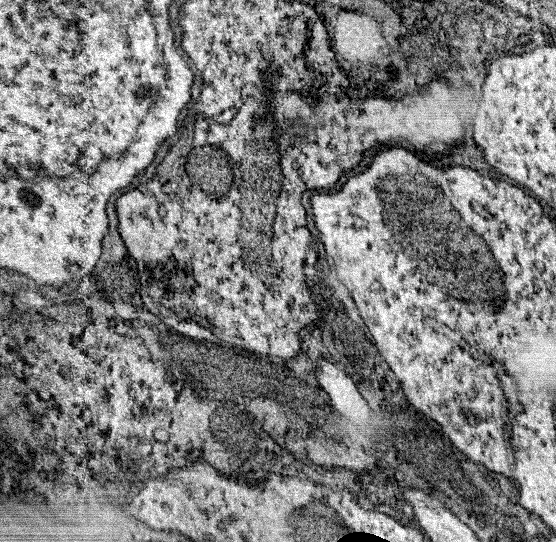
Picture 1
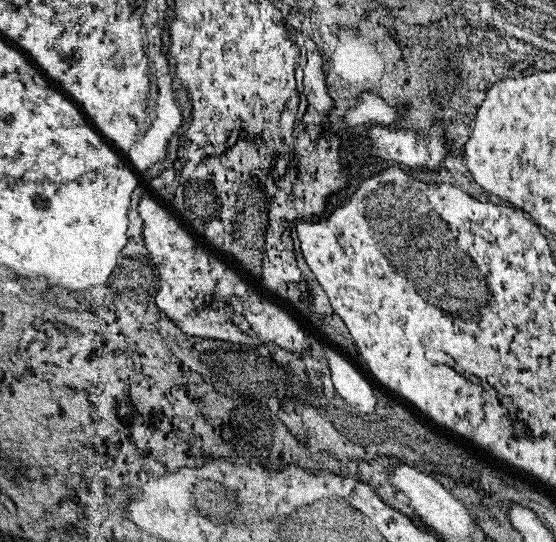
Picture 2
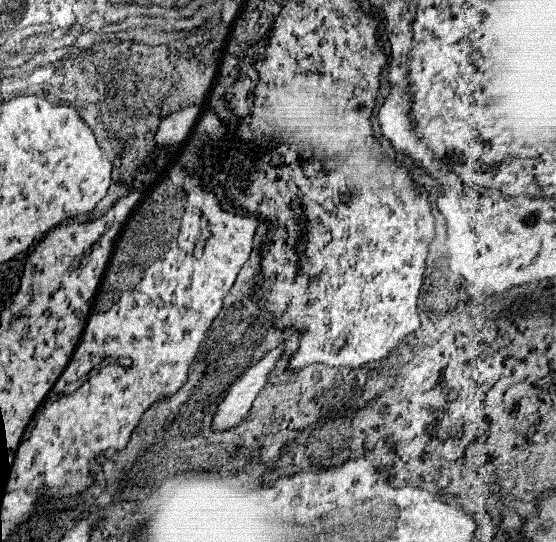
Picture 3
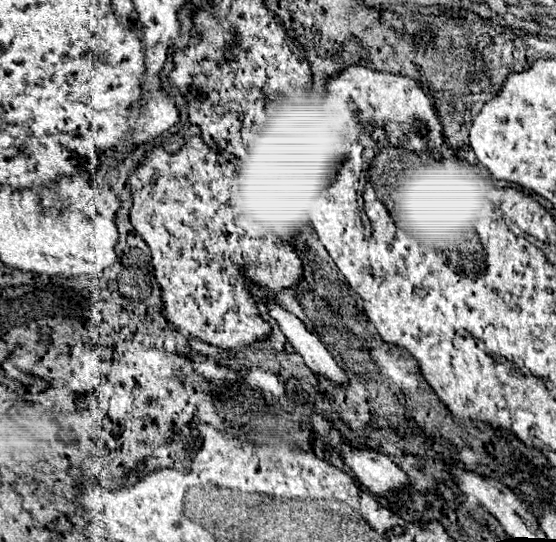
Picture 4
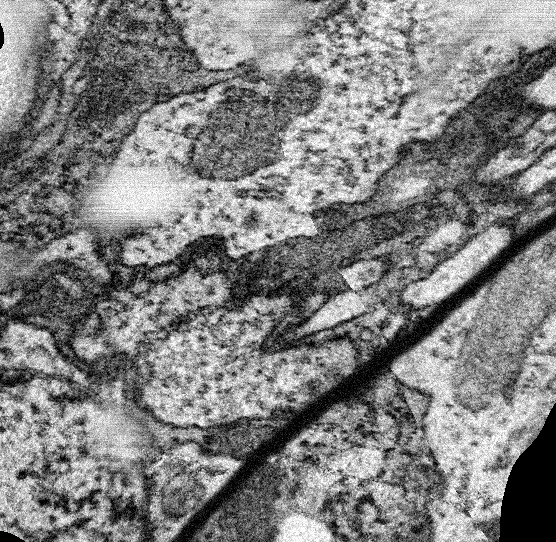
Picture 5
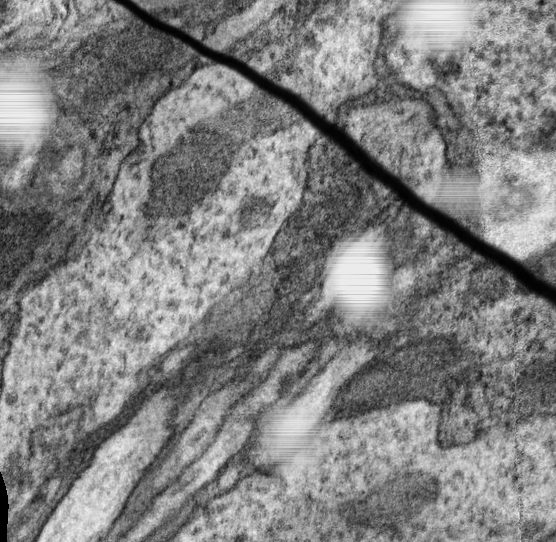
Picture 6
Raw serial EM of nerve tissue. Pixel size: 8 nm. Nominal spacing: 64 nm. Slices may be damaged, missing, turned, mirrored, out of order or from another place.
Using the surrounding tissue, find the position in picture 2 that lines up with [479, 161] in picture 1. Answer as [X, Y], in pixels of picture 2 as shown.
[476, 185]

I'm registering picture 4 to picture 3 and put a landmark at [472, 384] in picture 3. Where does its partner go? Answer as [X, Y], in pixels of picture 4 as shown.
[104, 375]

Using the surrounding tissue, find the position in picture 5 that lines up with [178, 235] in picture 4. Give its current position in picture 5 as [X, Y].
[240, 389]

